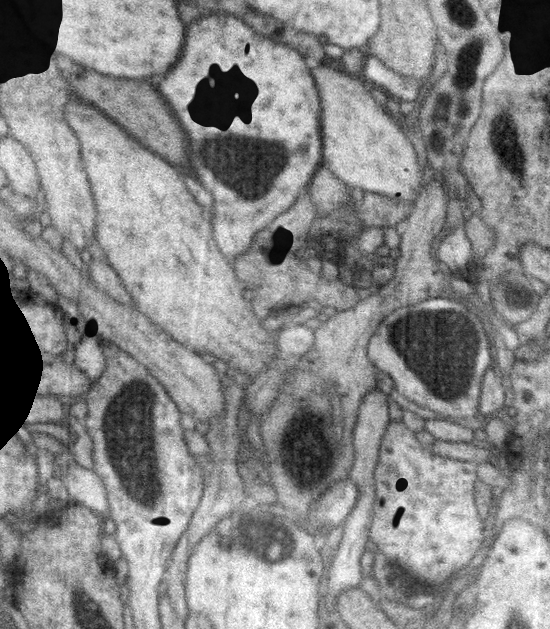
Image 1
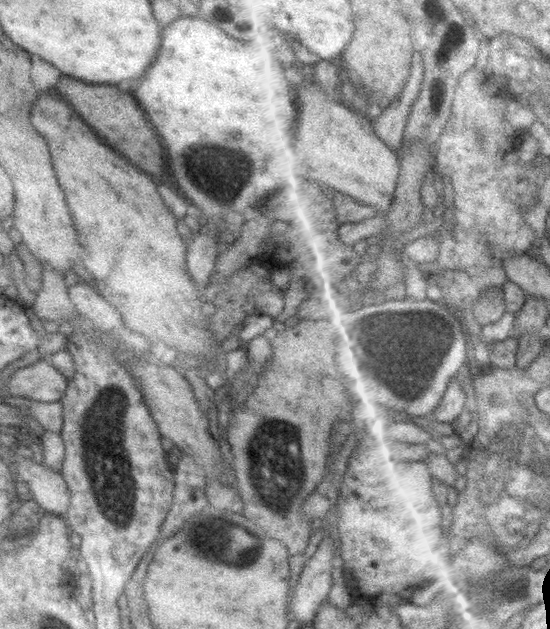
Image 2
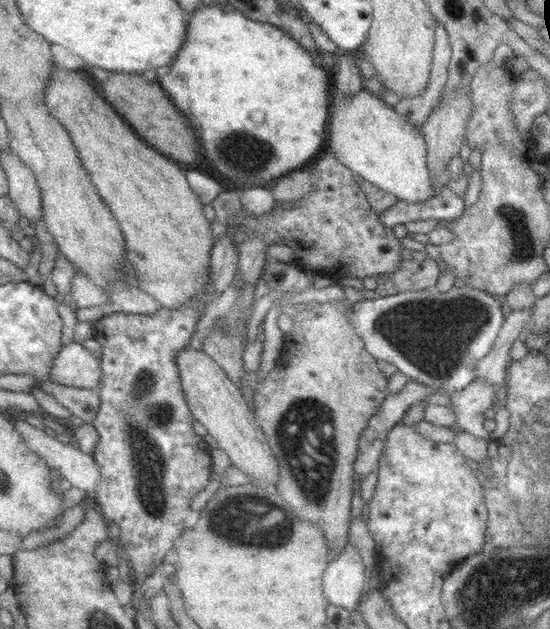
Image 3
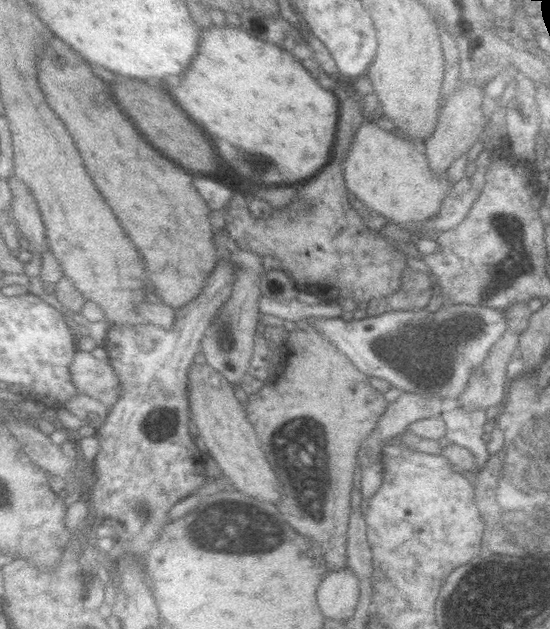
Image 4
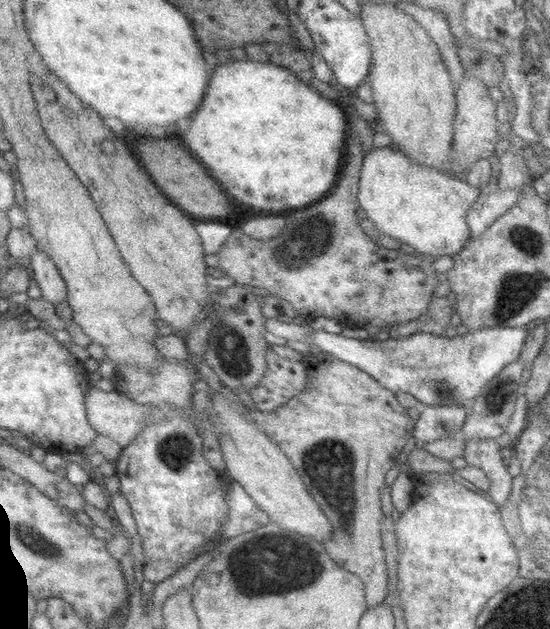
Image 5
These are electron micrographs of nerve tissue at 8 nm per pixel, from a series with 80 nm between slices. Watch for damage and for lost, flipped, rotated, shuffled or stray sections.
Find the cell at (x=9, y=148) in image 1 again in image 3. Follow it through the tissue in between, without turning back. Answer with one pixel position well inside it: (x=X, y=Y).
(x=24, y=189)

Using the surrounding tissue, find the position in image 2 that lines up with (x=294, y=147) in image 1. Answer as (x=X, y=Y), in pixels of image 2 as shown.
(x=266, y=154)

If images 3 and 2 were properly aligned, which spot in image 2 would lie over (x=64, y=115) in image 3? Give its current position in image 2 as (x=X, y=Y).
(x=42, y=128)

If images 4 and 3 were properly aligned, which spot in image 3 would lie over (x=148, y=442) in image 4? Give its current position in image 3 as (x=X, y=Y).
(x=148, y=433)

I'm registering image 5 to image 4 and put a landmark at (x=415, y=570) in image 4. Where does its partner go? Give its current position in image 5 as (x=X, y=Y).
(x=449, y=599)

